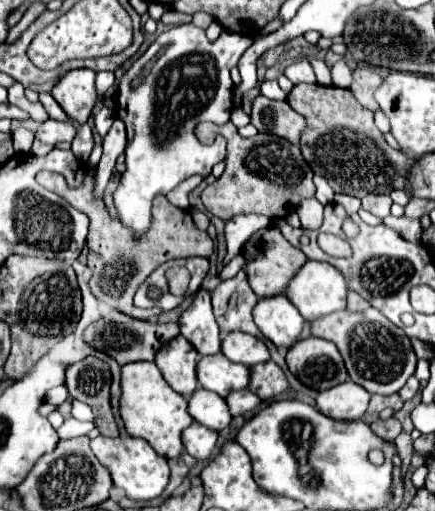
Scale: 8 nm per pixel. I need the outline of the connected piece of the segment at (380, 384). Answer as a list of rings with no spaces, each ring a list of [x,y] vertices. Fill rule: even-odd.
[[[369,308],[365,312],[341,310],[329,314],[327,318],[319,318],[319,322],[311,322],[311,334],[333,342],[345,360],[349,378],[371,394],[397,394],[415,372],[417,356],[407,334],[403,334],[399,326],[383,318],[383,314],[375,308]]]

